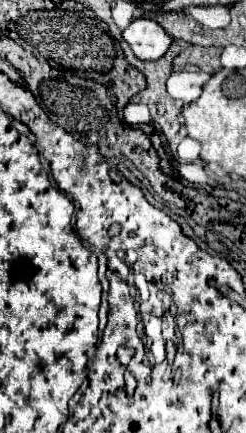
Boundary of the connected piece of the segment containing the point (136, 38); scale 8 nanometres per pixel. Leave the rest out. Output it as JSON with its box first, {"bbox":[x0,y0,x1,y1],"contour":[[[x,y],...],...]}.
{"bbox":[123,18,171,60],"contour":[[[149,18],[133,20],[123,30],[123,38],[129,42],[139,60],[157,60],[171,46],[171,36],[163,30],[161,24]]]}

